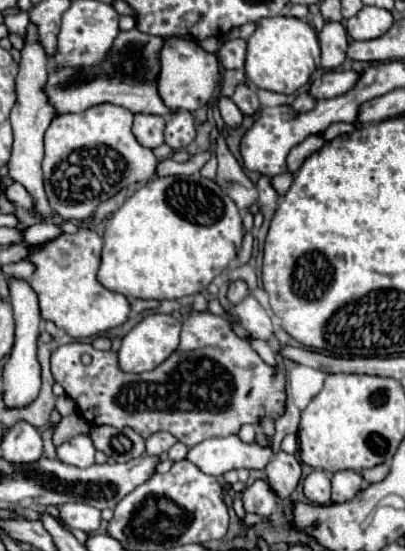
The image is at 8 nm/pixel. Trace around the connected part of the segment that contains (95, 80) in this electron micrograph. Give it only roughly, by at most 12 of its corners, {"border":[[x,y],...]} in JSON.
{"border":[[122,31],[94,67],[48,73],[58,115],[112,103],[170,115],[156,91],[164,39]]}

